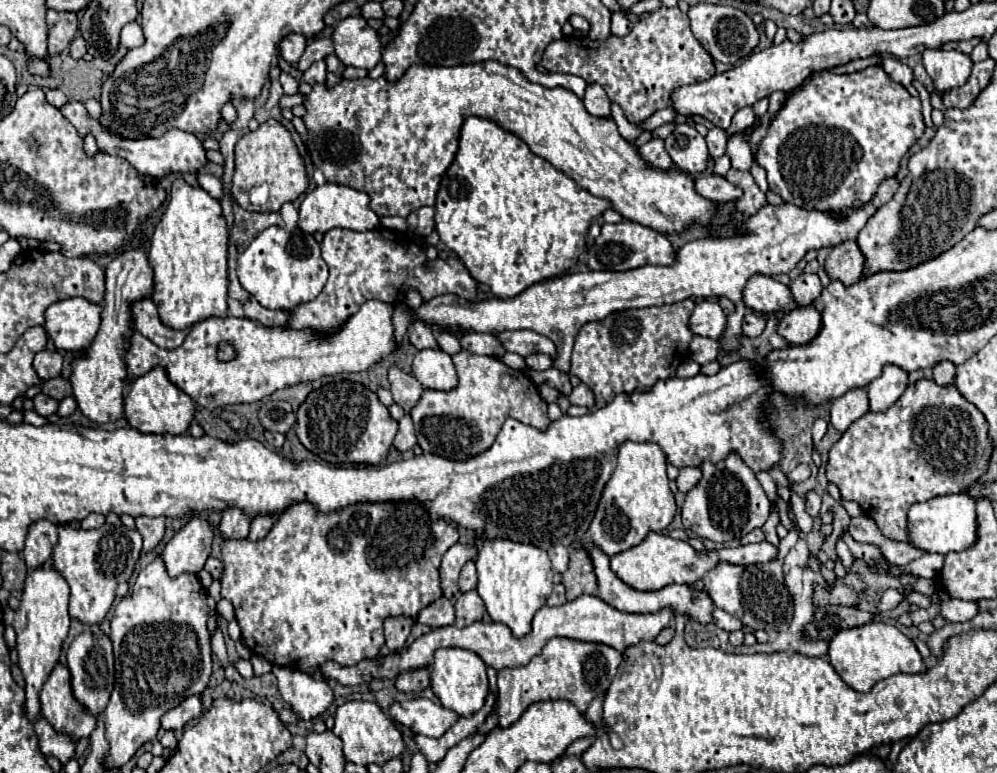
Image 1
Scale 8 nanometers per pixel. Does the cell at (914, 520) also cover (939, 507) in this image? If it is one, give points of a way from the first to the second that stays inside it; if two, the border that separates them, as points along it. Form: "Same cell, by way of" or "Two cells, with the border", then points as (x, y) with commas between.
Same cell, by way of (925, 514)

